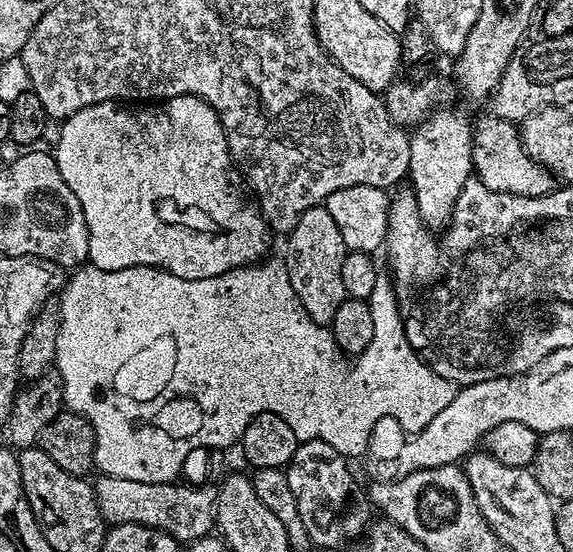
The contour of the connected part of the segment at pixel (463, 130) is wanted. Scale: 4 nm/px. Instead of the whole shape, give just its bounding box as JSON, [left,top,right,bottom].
[407,110,473,230]

